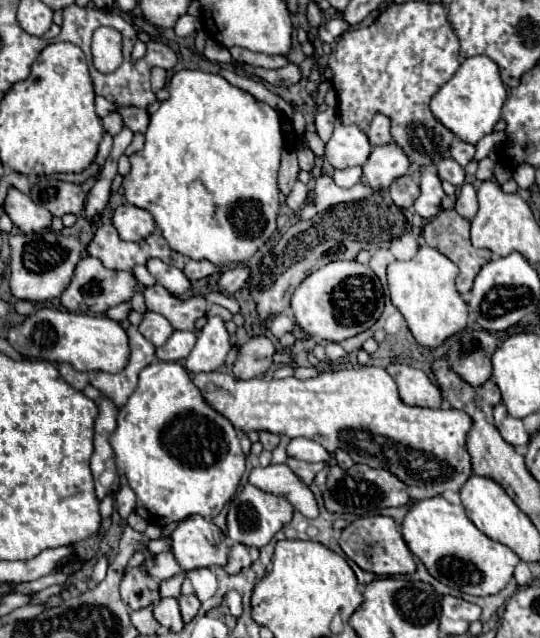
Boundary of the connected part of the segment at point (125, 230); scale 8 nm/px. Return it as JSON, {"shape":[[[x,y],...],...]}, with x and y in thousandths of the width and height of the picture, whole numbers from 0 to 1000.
{"shape":[[[237,318],[211,328],[207,353],[230,378],[263,378],[289,359],[289,350],[274,331],[244,324]]]}

